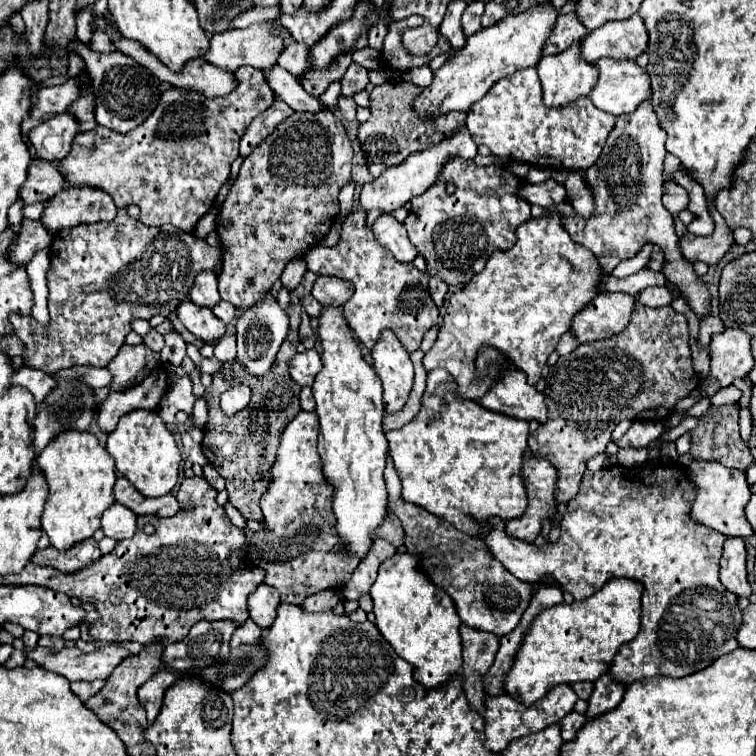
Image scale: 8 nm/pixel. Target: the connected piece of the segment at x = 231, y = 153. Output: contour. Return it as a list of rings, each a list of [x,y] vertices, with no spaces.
[[[242,66],[234,74],[238,86],[224,98],[204,98],[202,94],[172,88],[162,94],[160,106],[156,106],[152,116],[126,134],[108,130],[104,126],[76,134],[70,154],[58,162],[58,170],[64,176],[66,184],[104,190],[112,196],[118,208],[136,204],[142,210],[142,222],[148,226],[174,224],[184,232],[192,232],[196,228],[196,222],[214,206],[212,202],[216,200],[220,186],[228,180],[230,166],[238,158],[238,144],[242,134],[250,126],[250,122],[274,102],[274,92],[266,84],[266,78],[260,70]]]

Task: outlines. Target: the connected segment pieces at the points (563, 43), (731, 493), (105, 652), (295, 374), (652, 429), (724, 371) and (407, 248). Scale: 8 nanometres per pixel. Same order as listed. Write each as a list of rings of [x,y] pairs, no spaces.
[[[564,14],[564,16],[558,16],[556,20],[556,26],[554,30],[550,32],[550,36],[546,38],[544,42],[544,48],[542,48],[542,54],[548,56],[548,54],[558,54],[562,50],[566,50],[568,46],[572,46],[574,40],[580,40],[586,36],[586,30],[584,26],[578,22],[576,14]]]
[[[696,460],[688,466],[688,472],[690,482],[694,482],[696,486],[696,500],[690,512],[696,524],[704,524],[718,530],[724,536],[738,536],[738,538],[746,538],[754,532],[744,514],[746,474],[740,474],[738,470],[728,470],[718,462],[696,462]]]
[[[38,646],[36,650],[28,652],[28,658],[38,662],[42,668],[62,674],[70,682],[76,680],[106,680],[112,670],[126,658],[130,658],[132,652],[124,646],[106,646],[98,648],[90,654],[84,654],[80,648],[62,648],[58,654],[52,654],[48,648]]]
[[[304,350],[290,360],[290,378],[300,386],[312,386],[316,374],[320,372],[320,354],[316,350]]]
[[[636,420],[630,430],[616,440],[618,448],[646,448],[654,438],[658,438],[664,432],[664,426],[660,422],[648,422],[648,420]]]
[[[724,330],[722,334],[714,334],[710,342],[712,368],[710,374],[722,384],[730,386],[734,378],[744,378],[754,366],[750,336],[744,330]]]
[[[384,214],[380,216],[374,226],[372,226],[374,234],[376,234],[376,240],[386,246],[392,256],[398,260],[398,262],[406,262],[406,264],[412,264],[414,258],[418,256],[414,244],[410,242],[406,230],[404,230],[404,224],[400,224],[392,214]]]

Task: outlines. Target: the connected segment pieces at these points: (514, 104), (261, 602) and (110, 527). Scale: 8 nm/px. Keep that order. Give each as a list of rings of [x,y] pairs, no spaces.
[[[524,68],[498,80],[488,94],[468,110],[466,126],[476,144],[486,144],[494,156],[518,160],[546,170],[588,170],[600,156],[608,134],[616,126],[616,116],[596,108],[588,96],[568,102],[564,108],[548,108],[542,102],[542,86],[534,68]]]
[[[258,586],[256,592],[250,594],[248,598],[248,612],[250,618],[260,626],[260,628],[270,628],[274,618],[276,618],[276,606],[280,604],[280,596],[272,586]]]
[[[116,502],[104,512],[102,530],[104,530],[104,536],[116,542],[124,538],[132,538],[136,532],[136,514],[132,514],[132,510]]]

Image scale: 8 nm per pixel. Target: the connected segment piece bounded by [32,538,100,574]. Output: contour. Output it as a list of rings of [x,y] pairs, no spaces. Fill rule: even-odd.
[[[90,538],[88,542],[82,542],[80,546],[72,546],[72,550],[68,550],[68,552],[52,550],[52,546],[46,550],[38,550],[32,556],[32,562],[40,562],[40,566],[52,566],[64,574],[74,574],[74,572],[80,572],[82,568],[90,566],[98,558],[100,558],[100,550],[94,544],[94,540]]]

